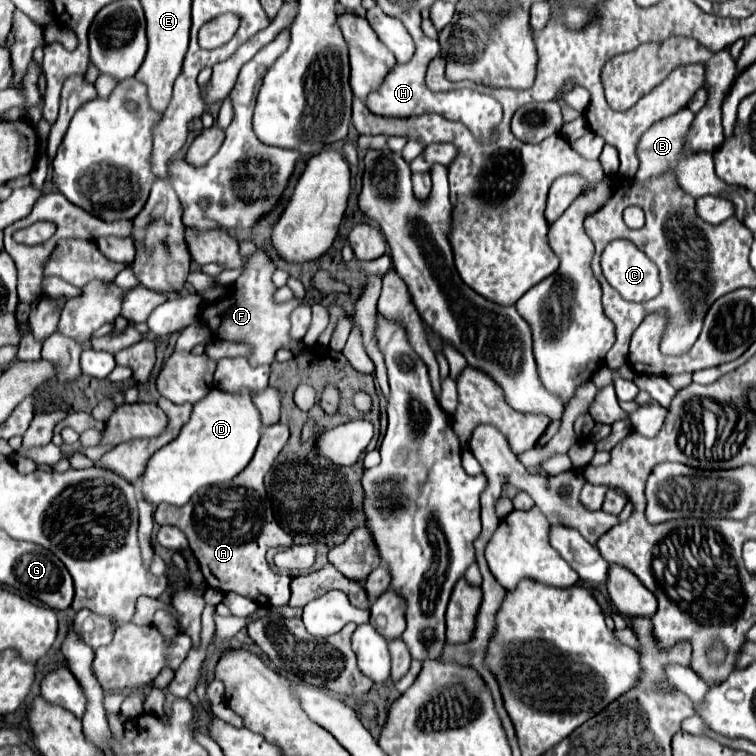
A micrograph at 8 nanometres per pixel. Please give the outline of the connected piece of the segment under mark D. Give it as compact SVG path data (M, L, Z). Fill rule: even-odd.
M213 388L199 400L181 434L151 456L141 478L143 498L153 506L159 502L183 506L200 488L203 490L233 480L251 462L261 436L261 414L253 404L253 396L255 392L251 390L229 394Z

